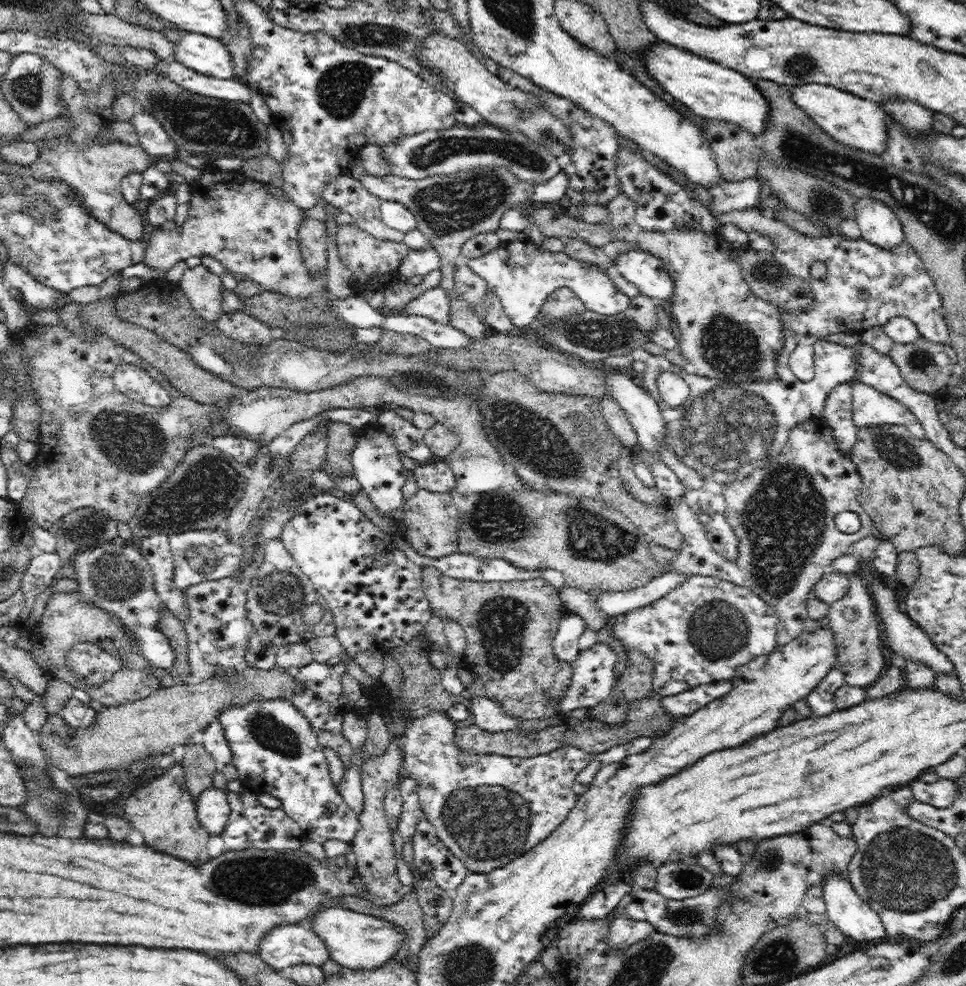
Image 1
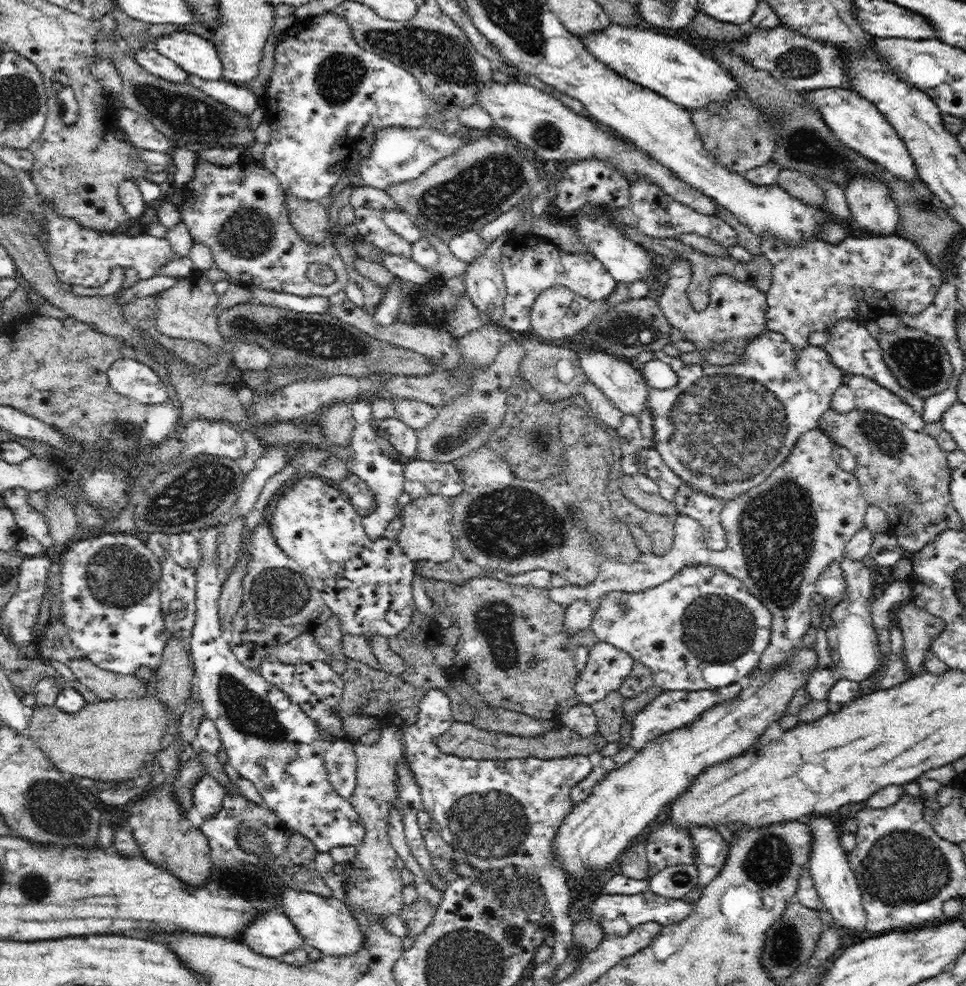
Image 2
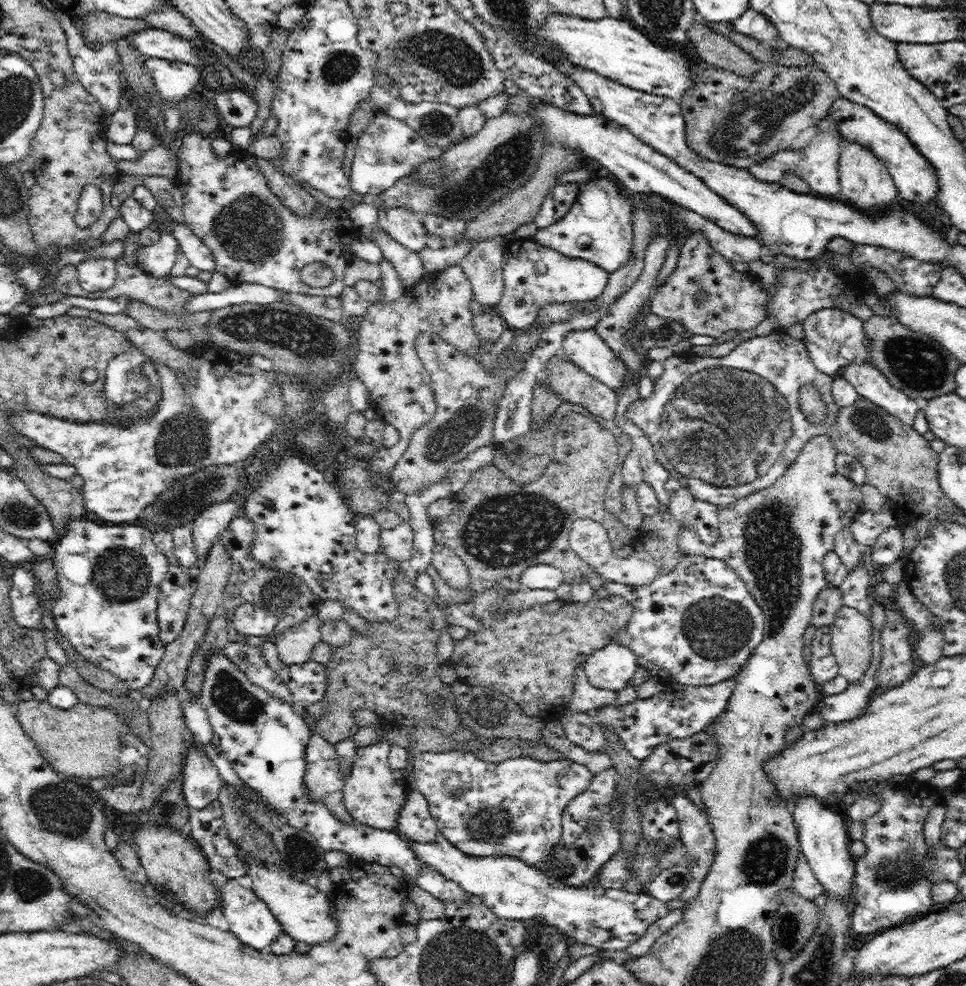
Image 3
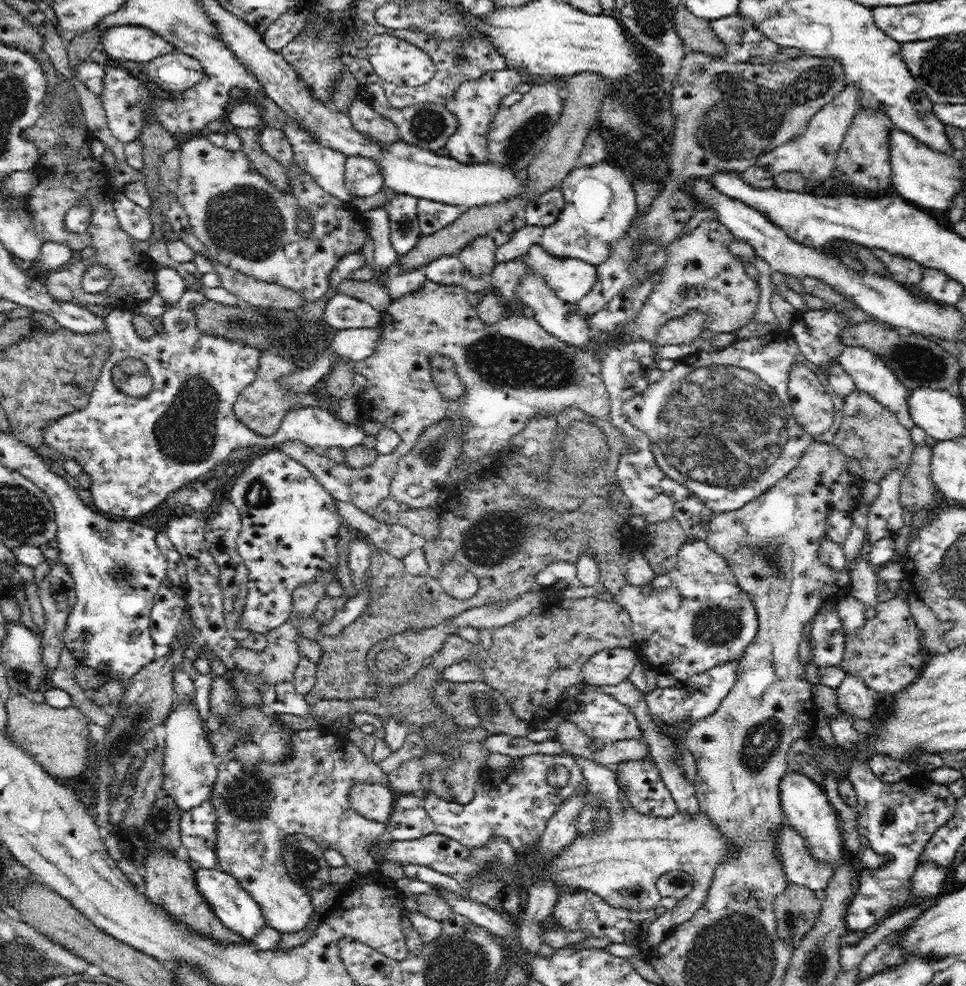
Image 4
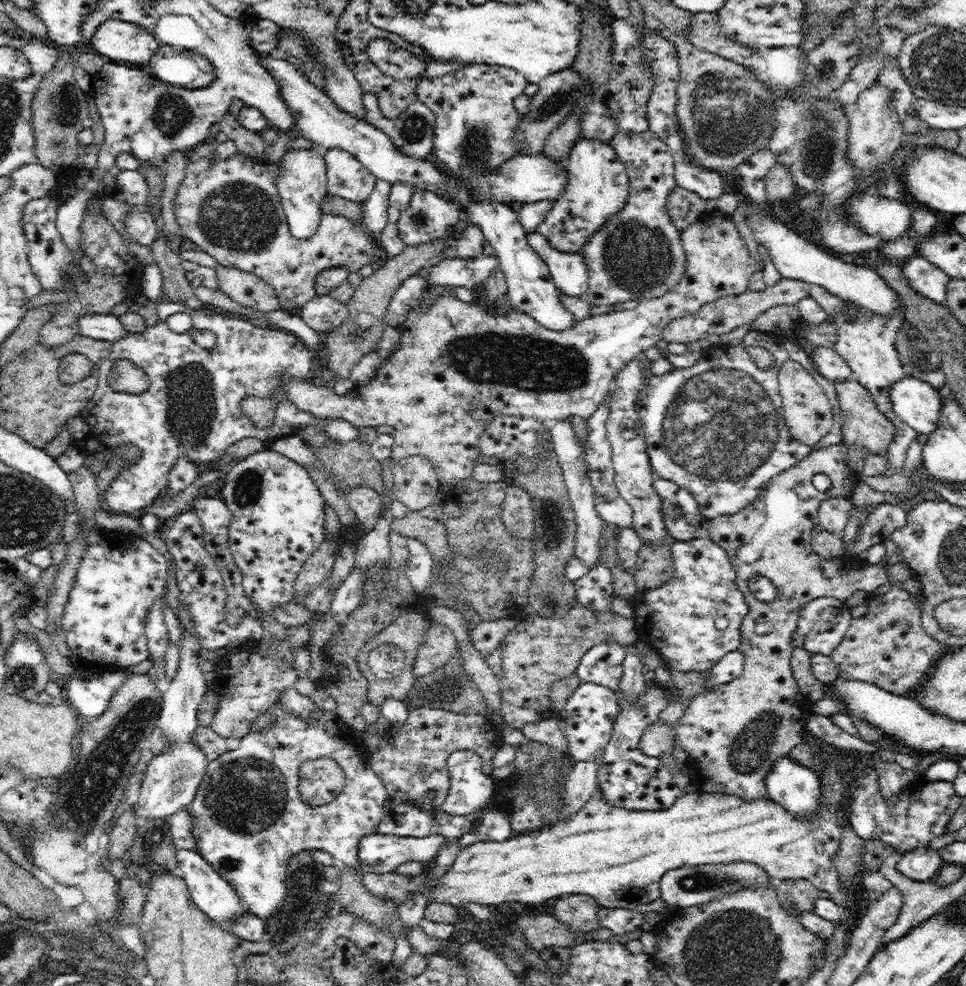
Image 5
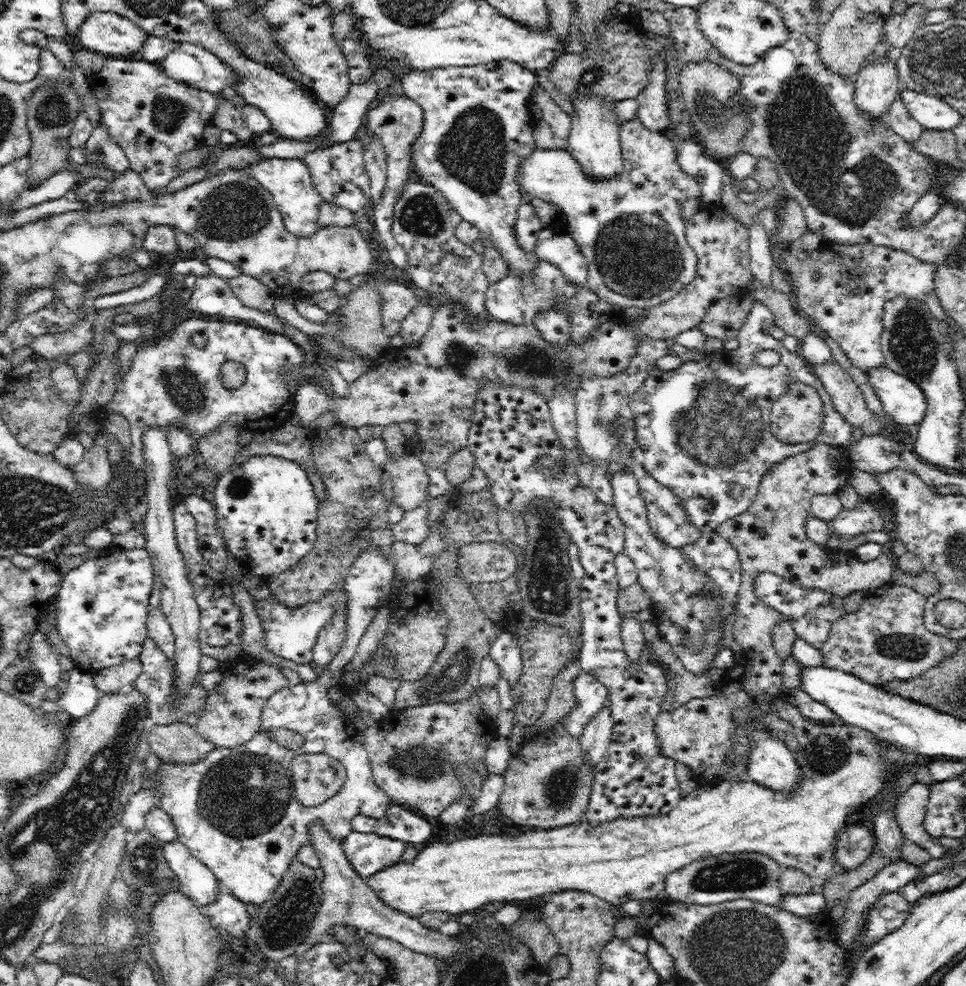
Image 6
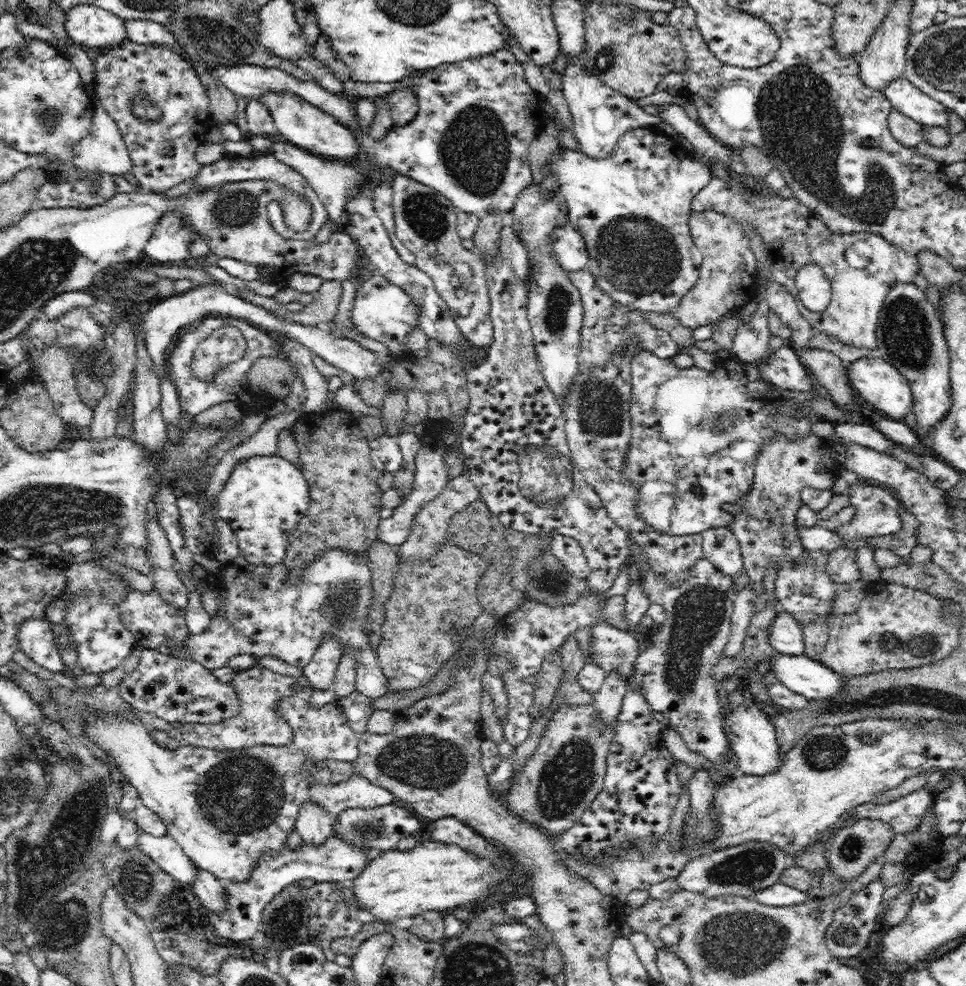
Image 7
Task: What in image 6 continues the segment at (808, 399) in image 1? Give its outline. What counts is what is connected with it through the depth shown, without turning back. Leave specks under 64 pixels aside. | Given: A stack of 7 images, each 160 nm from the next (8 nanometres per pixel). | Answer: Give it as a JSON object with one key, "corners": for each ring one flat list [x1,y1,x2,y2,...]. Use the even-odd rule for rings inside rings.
{"corners":[[753,300,748,318,744,320,736,336,739,342,737,349,731,351,724,349,719,353,705,354,698,360,686,359,680,368,670,371,660,371,655,364,642,386,636,392,632,392,632,396,625,401,635,418,635,448,644,468,658,483,672,489,676,499,684,506,688,519,701,532,714,531,723,522,747,511,756,498,762,476,776,462,806,452,814,448,816,442,843,448,850,446,852,442,852,426,847,424,843,416,836,411,822,381,815,376,799,352,788,351,783,341,766,333,768,327,772,325,774,325,772,311,764,304],[760,350,775,350,780,353,781,362,774,367,762,367,754,363,754,353],[794,381,804,382,818,391,824,405,824,426,822,432,813,441,788,444,772,434,768,427,770,424,768,414,772,405],[730,484,738,484,742,488,737,498,733,498,728,493]]}

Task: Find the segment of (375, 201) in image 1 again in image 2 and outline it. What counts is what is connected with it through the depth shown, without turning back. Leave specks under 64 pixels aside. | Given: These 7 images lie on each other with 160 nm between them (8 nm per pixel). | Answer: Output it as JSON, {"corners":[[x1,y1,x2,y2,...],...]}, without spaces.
{"corners":[[358,206,355,208,355,220,359,234,365,242,370,242,387,254,400,254,411,258,412,246,403,240,384,223,384,211,372,207]]}

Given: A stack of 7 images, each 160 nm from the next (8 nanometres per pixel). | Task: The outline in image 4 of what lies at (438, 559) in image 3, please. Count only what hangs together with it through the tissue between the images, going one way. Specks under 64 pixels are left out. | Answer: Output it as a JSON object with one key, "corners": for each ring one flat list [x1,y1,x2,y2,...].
{"corners":[[456,561,443,564,438,581,441,583,443,594,457,599,468,599,474,596,479,587,476,575]]}

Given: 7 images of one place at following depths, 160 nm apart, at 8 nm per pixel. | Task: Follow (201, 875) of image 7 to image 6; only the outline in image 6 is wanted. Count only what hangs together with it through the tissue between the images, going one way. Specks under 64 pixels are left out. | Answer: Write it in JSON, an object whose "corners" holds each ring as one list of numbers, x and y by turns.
{"corners":[[222,890,214,902,206,904,203,911,211,920,210,924,230,936,246,937,250,929,250,913,246,903]]}

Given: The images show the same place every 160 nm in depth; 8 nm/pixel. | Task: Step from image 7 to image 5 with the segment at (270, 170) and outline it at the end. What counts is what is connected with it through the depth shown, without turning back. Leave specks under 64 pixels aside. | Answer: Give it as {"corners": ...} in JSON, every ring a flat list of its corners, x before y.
{"corners":[[319,147,302,149,301,151,286,151,280,160,280,170,276,176,276,187,284,212,287,216,289,230,296,239,308,239,316,234,320,221,321,201,327,195,325,150]]}

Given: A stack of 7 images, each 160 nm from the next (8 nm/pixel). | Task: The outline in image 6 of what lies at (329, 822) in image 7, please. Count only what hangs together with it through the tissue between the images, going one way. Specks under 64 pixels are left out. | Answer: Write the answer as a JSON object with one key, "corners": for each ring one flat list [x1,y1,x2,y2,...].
{"corners":[[314,820,312,824,308,824,308,830,310,831,310,844,319,857,320,867,324,871,324,879,321,882,321,905,299,952,320,943,326,930,334,925,354,926,362,932,384,936,416,952,436,956,441,962,450,961,452,958,456,958,456,954,462,954,466,950,466,941,462,941,460,938,454,939,442,934,439,930,429,929,424,923,420,923,417,917,410,917,410,915,386,905,368,886,368,883,356,873,356,869,352,867,351,861,348,860,341,848,341,842,331,836,322,822]]}

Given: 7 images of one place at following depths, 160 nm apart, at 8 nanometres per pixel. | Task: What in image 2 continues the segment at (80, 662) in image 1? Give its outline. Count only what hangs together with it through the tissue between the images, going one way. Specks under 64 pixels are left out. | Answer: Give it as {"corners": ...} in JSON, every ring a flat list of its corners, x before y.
{"corners":[[110,531,100,532,98,535,84,534,72,542,64,549,60,558,61,565,61,612,60,619,64,623,64,629,70,635,74,646,78,647,98,668,117,673,118,675,135,674,136,668,140,666,148,666,151,670,156,670,162,662,163,652,167,641,167,628,164,624,164,617,161,611,161,592,159,584,162,574,162,567,157,556,147,547,145,536,132,536,126,533,112,533]]}

